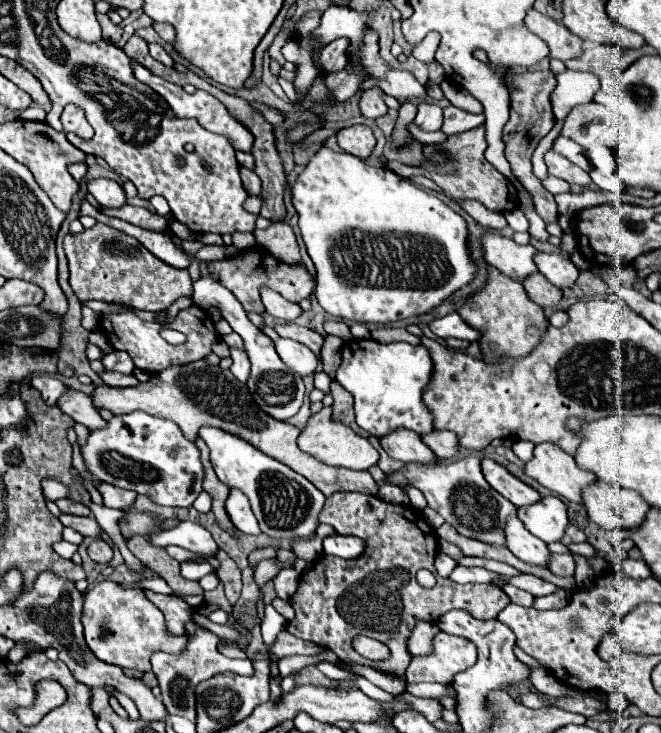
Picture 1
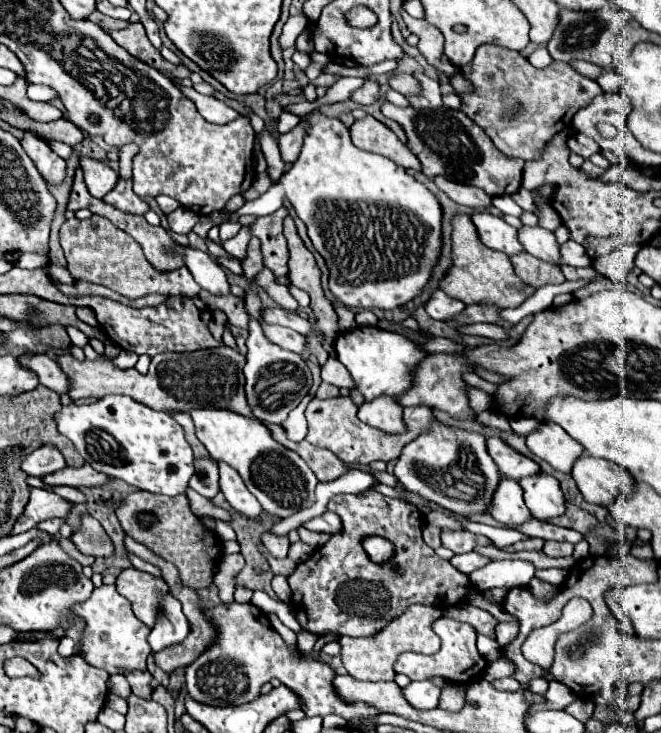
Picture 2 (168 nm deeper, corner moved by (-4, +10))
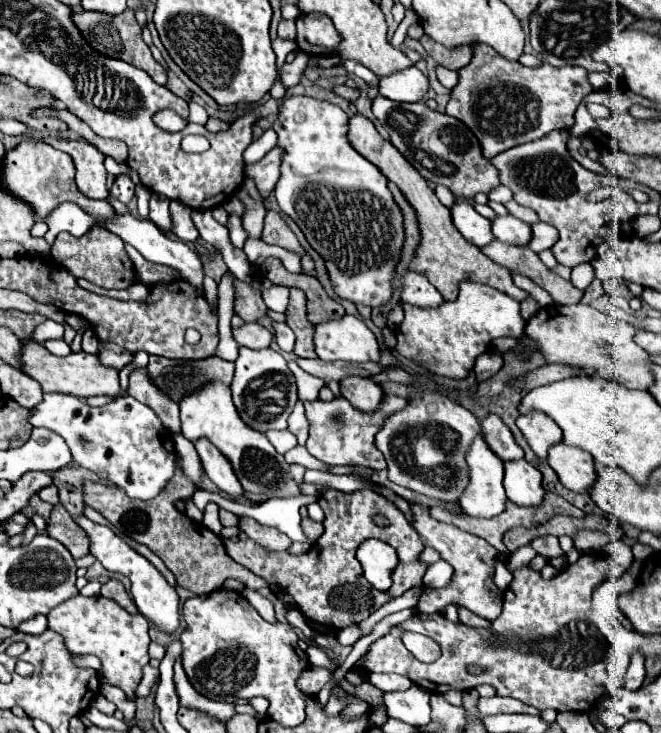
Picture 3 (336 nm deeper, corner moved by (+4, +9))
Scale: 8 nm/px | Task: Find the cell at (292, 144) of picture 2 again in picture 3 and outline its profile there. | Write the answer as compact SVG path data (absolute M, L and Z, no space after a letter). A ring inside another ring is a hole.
M275 147L271 151L269 157L261 159L259 163L255 165L247 165L245 167L245 175L253 179L259 195L263 199L269 197L269 193L275 189L277 185L277 179L279 179L279 165L281 165L281 151L279 147Z

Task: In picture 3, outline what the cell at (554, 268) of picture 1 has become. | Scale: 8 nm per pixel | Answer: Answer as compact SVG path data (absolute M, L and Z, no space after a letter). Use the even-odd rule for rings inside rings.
M497 215L491 219L491 231L495 239L511 243L511 245L527 245L529 241L529 225L513 215Z

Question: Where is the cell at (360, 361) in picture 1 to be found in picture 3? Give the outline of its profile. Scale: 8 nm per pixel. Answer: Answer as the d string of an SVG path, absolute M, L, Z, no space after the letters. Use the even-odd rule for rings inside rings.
M353 315L315 325L313 341L323 361L379 361L379 343L373 331Z

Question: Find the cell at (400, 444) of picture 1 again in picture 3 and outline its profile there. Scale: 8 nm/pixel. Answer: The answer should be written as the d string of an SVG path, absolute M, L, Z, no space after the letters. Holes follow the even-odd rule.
M345 377L339 387L341 395L361 411L375 411L381 405L383 389L371 377Z

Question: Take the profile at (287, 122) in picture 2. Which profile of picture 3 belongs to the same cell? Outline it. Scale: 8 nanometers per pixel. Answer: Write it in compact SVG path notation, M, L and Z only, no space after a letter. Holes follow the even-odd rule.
M267 129L257 141L253 141L249 147L247 147L247 151L245 151L245 163L257 163L257 161L261 161L273 147L275 147L275 143L277 143L277 135L275 135L275 131L273 129Z

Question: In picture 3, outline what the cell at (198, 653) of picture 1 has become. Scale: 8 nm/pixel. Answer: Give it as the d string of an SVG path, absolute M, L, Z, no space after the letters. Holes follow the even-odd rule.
M83 515L73 517L73 521L89 535L89 541L91 541L89 551L91 551L91 555L95 555L107 571L115 571L115 573L121 573L121 575L129 577L129 581L131 581L131 595L133 595L135 605L139 607L139 611L149 621L153 621L161 631L167 631L167 633L175 631L179 627L179 597L177 597L175 589L165 581L165 577L145 557L141 557L121 537L117 537L109 527L97 525L97 523L89 521Z

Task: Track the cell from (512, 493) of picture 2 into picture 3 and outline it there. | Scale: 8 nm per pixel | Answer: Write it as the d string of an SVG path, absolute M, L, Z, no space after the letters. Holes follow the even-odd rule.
M481 433L471 441L471 445L465 453L465 461L467 461L467 469L469 469L469 485L463 491L459 505L463 507L463 511L467 515L473 515L473 517L499 515L505 507L505 501L507 501L505 489L503 489L503 461L489 449L489 445L485 443Z

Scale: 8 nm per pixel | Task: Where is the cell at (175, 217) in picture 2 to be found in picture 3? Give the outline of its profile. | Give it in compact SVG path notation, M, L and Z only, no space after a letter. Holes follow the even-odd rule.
M151 193L151 199L149 199L149 219L151 219L155 225L163 227L163 231L169 231L169 229L171 229L169 203L171 203L171 199L167 199L165 195Z

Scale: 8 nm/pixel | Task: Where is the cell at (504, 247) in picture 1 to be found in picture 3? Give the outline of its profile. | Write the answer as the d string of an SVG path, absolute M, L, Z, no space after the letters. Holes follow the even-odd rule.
M455 201L451 211L451 219L453 225L457 227L457 231L473 245L483 247L487 243L493 241L493 233L491 233L491 221L481 217L473 205L469 205L467 201Z

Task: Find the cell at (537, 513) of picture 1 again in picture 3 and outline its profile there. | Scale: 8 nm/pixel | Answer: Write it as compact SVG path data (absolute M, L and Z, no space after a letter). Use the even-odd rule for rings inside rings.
M515 459L515 461L505 461L505 491L507 497L523 507L537 505L543 499L543 485L541 485L541 473L527 463L525 459Z

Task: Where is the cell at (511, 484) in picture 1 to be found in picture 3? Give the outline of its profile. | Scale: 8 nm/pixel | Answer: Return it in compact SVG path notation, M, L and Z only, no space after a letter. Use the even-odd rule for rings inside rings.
M487 415L481 421L481 429L485 435L485 441L489 441L489 447L493 449L493 453L503 459L523 459L523 449L515 443L513 433L509 431L509 427L501 421L499 415Z

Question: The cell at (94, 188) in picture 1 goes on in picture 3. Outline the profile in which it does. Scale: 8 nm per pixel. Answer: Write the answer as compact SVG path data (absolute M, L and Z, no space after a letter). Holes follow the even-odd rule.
M43 137L43 141L67 155L71 155L75 163L75 183L79 191L91 199L105 199L109 195L105 187L107 171L105 171L105 155L93 147L89 141L79 139L57 139L57 137Z

